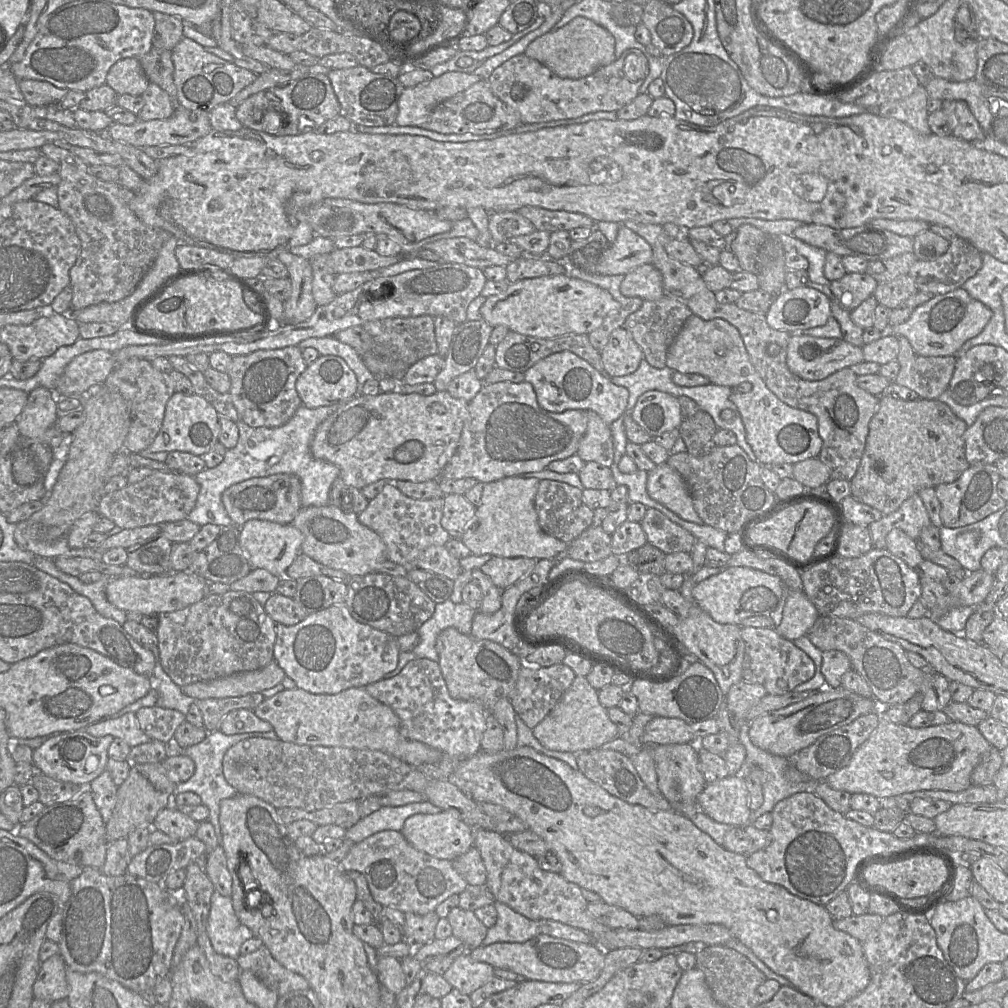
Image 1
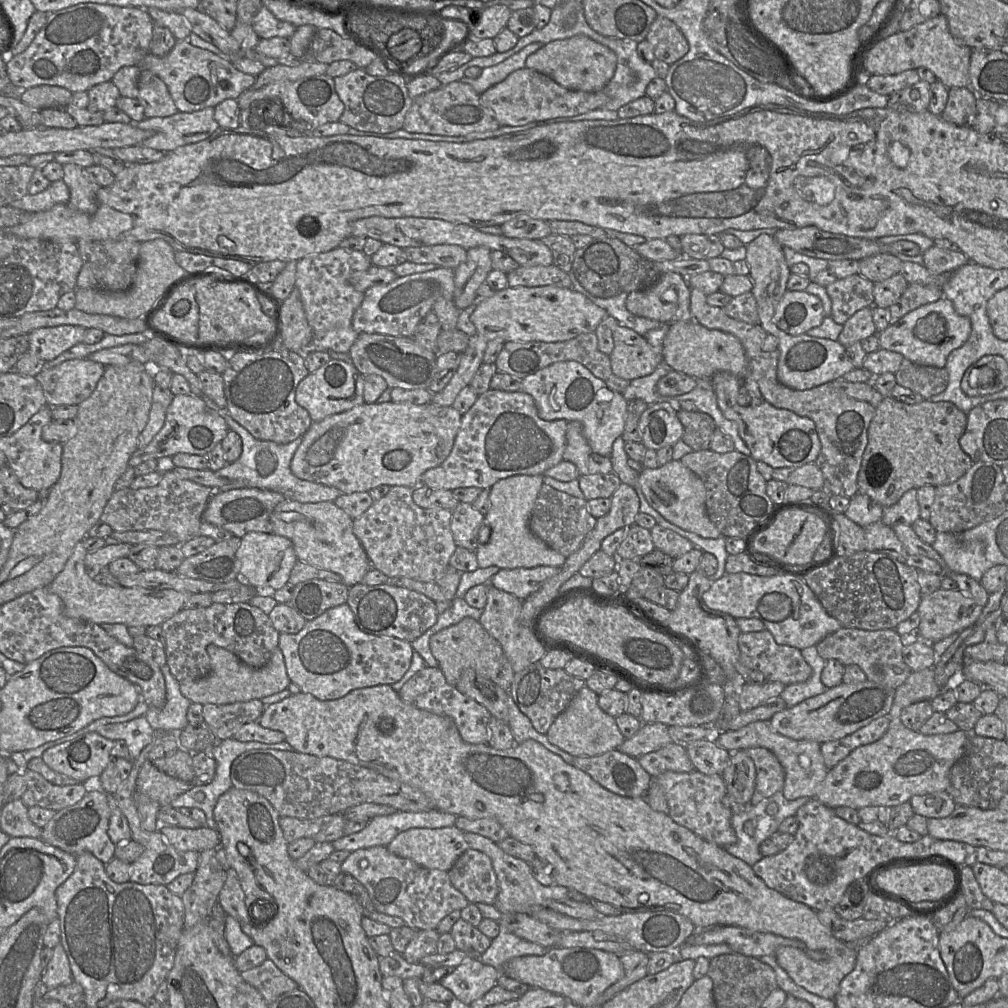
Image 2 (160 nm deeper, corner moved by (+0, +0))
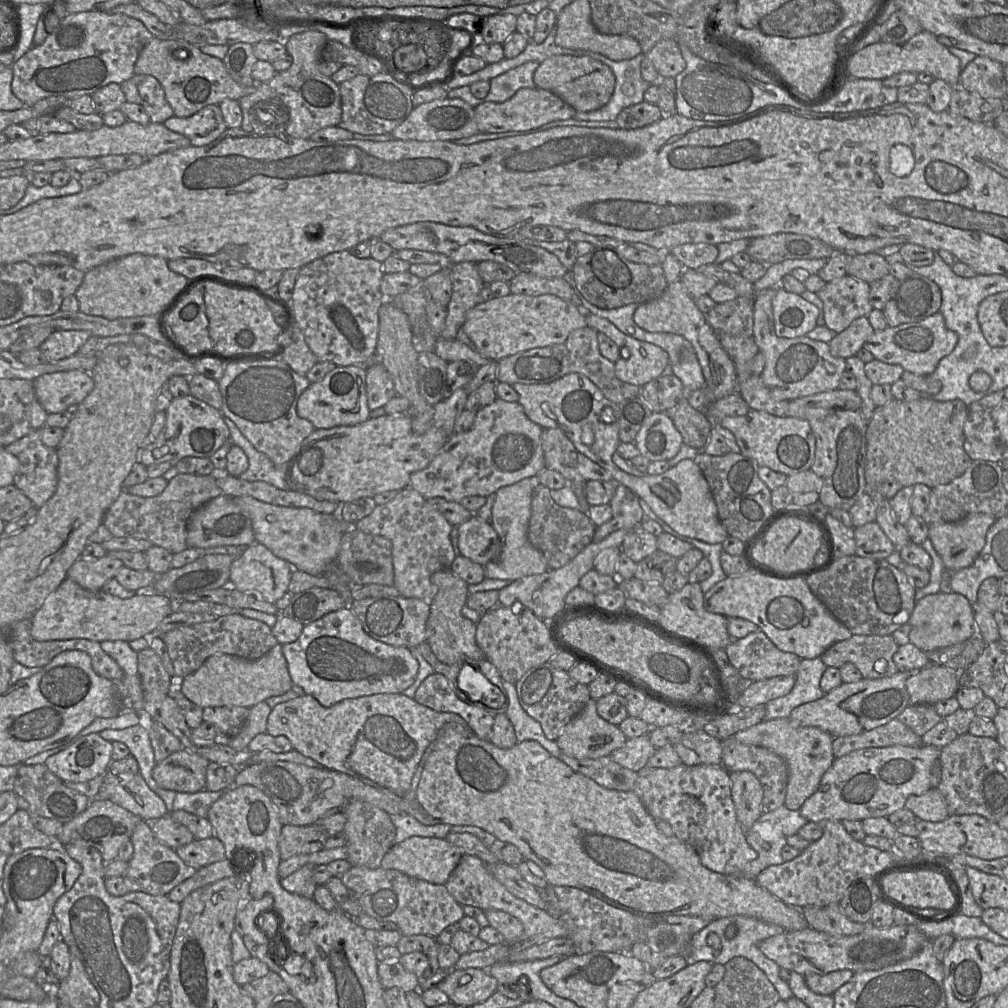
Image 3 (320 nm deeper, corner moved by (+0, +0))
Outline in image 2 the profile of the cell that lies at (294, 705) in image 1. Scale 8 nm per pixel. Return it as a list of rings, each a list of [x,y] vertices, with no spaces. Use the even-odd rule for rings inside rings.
[[[376,685],[372,687],[358,688],[350,691],[345,696],[337,700],[322,701],[315,698],[312,694],[299,692],[291,694],[287,698],[264,707],[263,713],[258,720],[263,728],[277,730],[284,734],[285,741],[295,752],[314,755],[318,757],[331,757],[338,760],[370,768],[383,776],[406,783],[421,792],[432,802],[435,810],[450,813],[457,817],[465,817],[471,820],[480,818],[495,819],[509,834],[510,837],[528,844],[534,850],[536,856],[543,860],[554,883],[564,886],[569,890],[573,889],[586,896],[588,899],[598,900],[609,903],[619,909],[622,913],[632,914],[640,912],[670,910],[688,918],[696,930],[704,930],[715,926],[737,926],[747,928],[761,933],[772,933],[785,938],[796,939],[805,944],[809,950],[822,951],[825,954],[825,960],[815,961],[811,959],[803,950],[791,947],[781,946],[775,951],[775,958],[778,965],[783,968],[789,977],[800,987],[810,993],[826,999],[834,999],[841,981],[855,967],[857,959],[857,948],[835,938],[831,932],[820,922],[817,911],[809,906],[796,902],[784,896],[780,892],[769,888],[765,882],[758,877],[752,866],[743,860],[734,857],[726,849],[712,842],[708,842],[689,829],[674,822],[668,814],[653,810],[644,797],[624,797],[615,794],[591,778],[584,771],[575,768],[566,763],[560,756],[546,749],[535,740],[528,739],[520,744],[505,750],[497,750],[487,743],[469,744],[463,741],[453,720],[446,716],[439,716],[426,710],[418,709],[404,702],[391,685]]]

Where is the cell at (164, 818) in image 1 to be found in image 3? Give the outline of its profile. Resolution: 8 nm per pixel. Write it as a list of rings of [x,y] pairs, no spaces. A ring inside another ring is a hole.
[[[215,836],[205,839],[193,839],[190,843],[174,850],[177,856],[195,869],[224,860],[225,848]]]

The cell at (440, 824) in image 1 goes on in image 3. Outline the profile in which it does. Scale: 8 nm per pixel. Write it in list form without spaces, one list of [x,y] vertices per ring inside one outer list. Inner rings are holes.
[[[412,836],[394,844],[384,855],[380,867],[395,869],[410,877],[433,884],[445,884],[462,855],[460,848],[451,845],[444,838]]]

